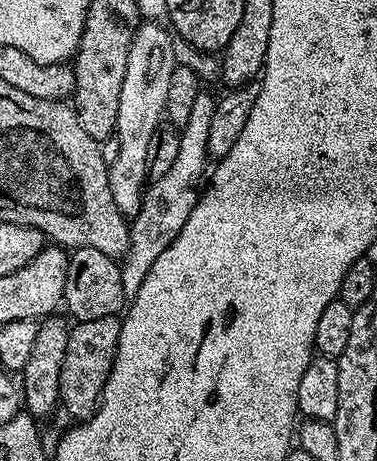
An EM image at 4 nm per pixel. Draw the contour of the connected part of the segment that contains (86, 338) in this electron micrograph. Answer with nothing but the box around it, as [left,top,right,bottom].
[59,316,120,422]

